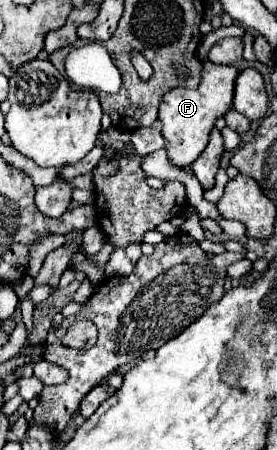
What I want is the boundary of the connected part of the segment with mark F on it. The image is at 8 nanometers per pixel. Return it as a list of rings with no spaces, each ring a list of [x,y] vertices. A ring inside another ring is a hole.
[[[204,62],[198,88],[172,88],[164,94],[158,108],[158,120],[162,122],[162,134],[168,142],[166,152],[174,166],[180,166],[180,168],[190,166],[206,148],[206,142],[210,138],[210,132],[216,120],[222,118],[232,108],[234,82],[238,74],[240,74],[240,68],[232,64],[218,66],[212,62]]]

